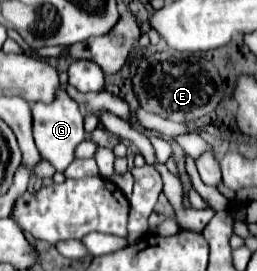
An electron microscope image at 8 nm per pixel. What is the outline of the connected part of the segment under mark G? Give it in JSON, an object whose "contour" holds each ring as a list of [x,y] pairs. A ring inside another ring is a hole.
{"contour":[[[65,91],[57,93],[57,99],[49,105],[35,103],[33,105],[33,137],[35,145],[43,159],[47,159],[55,169],[67,169],[67,165],[75,159],[77,145],[85,139],[83,115],[79,111],[77,101],[73,101]]]}

